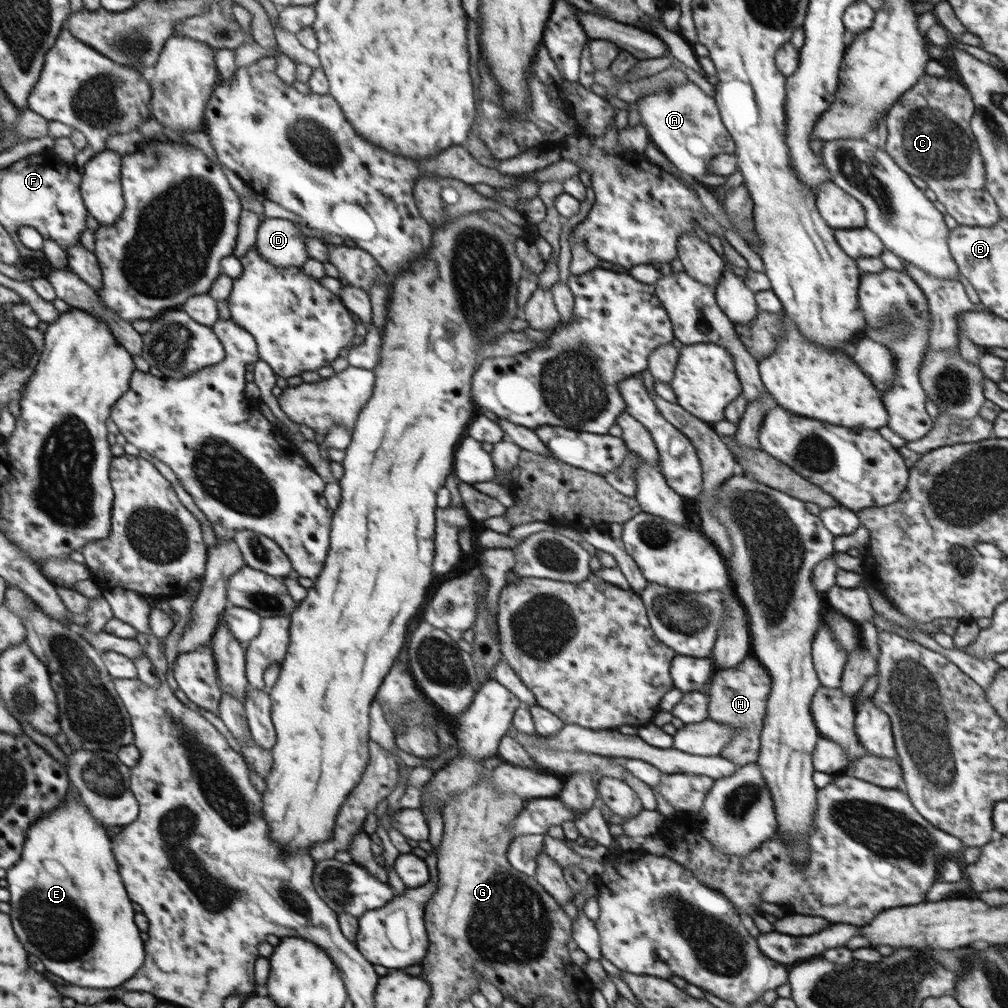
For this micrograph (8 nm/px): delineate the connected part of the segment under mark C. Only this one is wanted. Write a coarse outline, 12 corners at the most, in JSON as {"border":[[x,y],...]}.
{"border":[[924,75],[884,151],[959,225],[1002,216],[965,85]]}

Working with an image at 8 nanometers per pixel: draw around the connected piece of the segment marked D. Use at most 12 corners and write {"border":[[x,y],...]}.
{"border":[[266,218],[255,248],[274,266],[302,267],[304,235],[294,222]]}

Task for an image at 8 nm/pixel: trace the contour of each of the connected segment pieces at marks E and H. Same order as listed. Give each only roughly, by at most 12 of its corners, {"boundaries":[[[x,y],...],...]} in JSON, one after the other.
{"boundaries":[[[81,797],[7,869],[14,932],[92,989],[144,964],[110,839]],[[755,656],[715,670],[709,718],[735,730],[721,756],[756,763],[772,690]]]}

